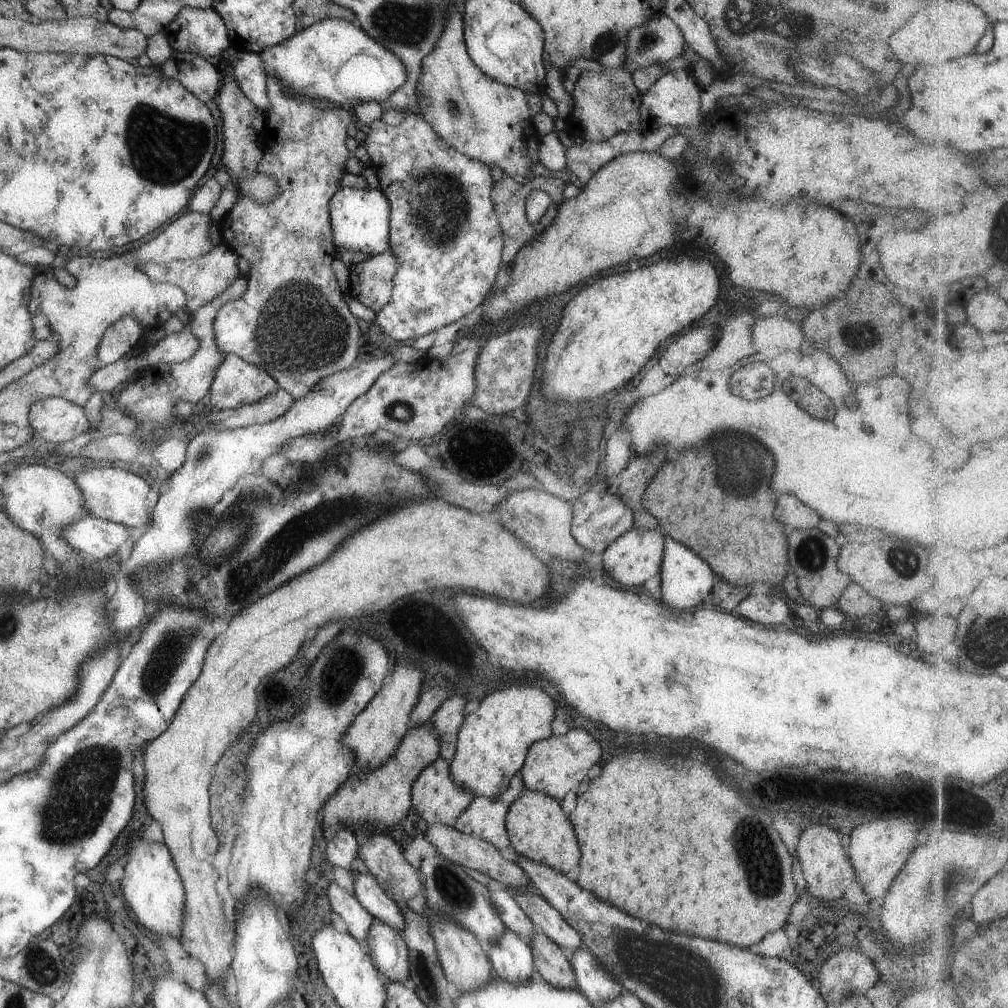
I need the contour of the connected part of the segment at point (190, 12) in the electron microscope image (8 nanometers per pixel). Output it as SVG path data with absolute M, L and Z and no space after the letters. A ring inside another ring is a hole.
M181 4L175 18L164 26L163 33L169 38L172 50L197 54L205 59L217 56L229 47L227 30L212 8L193 9Z

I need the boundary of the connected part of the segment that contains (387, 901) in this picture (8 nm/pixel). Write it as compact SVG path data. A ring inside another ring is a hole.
M353 871L351 877L353 895L363 910L368 912L373 919L401 932L405 920L399 912L400 907L385 894L376 878L369 873L359 874L357 871Z

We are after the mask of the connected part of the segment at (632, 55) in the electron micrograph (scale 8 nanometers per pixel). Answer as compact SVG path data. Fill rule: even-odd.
M664 15L659 16L659 18L651 18L645 24L635 26L635 28L627 32L626 65L630 70L662 65L681 56L683 53L683 44L685 44L685 40L679 28L675 24L672 24L669 19Z

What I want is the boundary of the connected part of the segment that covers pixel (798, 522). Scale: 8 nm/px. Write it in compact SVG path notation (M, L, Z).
M789 494L779 496L775 510L773 510L773 518L790 530L816 528L821 520L813 510L799 504L799 500Z

